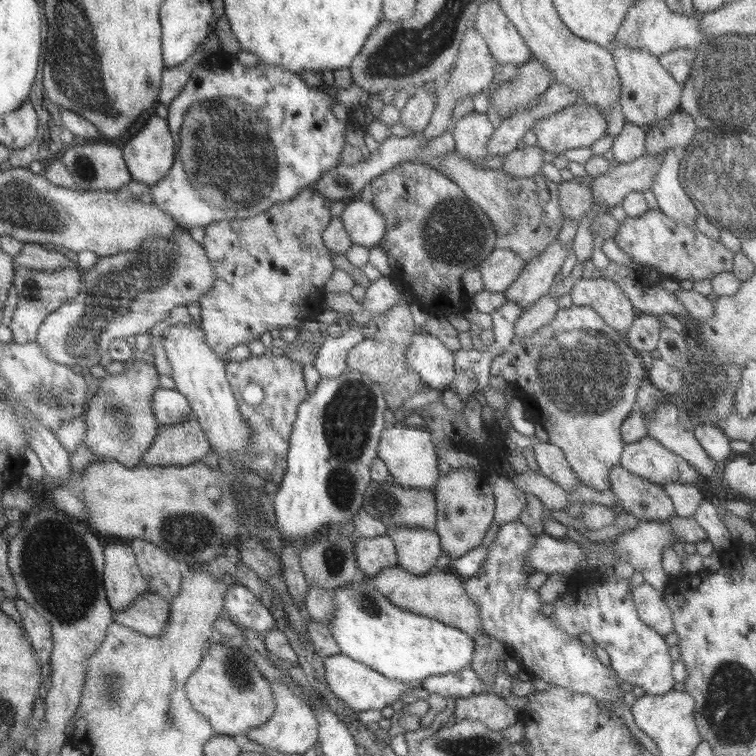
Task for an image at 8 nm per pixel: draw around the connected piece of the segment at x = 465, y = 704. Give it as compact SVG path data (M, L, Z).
M480 693L457 699L452 715L456 716L456 721L482 721L487 727L497 731L512 726L516 723L516 718L520 717L514 708L510 708L502 700L502 697L492 693Z

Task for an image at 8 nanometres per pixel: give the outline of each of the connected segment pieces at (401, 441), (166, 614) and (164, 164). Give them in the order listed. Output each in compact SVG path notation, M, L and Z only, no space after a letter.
M400 421L393 425L386 425L381 432L381 442L377 446L377 458L386 464L388 475L399 486L410 489L434 492L441 475L438 469L438 455L429 431L406 426Z
M147 593L126 611L113 612L113 622L149 636L160 636L169 624L172 603L161 595Z
M155 115L121 149L133 180L156 184L168 176L176 160L177 147L169 123Z

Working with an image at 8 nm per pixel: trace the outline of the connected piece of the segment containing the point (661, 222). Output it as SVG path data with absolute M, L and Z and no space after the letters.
M658 207L646 211L642 216L626 217L613 238L626 252L634 265L656 268L660 274L675 280L709 281L722 272L733 272L732 256L735 253L726 248L720 238L713 239L694 225L686 225L670 218Z

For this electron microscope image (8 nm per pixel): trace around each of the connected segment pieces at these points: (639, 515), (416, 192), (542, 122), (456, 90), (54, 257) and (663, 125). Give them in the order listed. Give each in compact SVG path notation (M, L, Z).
M621 464L609 474L609 482L612 484L610 490L614 491L614 494L618 497L618 505L624 507L622 512L629 512L630 515L633 515L639 521L647 519L664 522L676 515L673 500L669 498L669 494L663 486L649 482L636 474L631 474Z
M420 160L398 164L384 172L382 176L370 182L370 190L373 205L388 219L389 230L379 246L390 260L392 275L404 285L408 294L412 295L415 304L429 315L436 314L442 317L452 317L453 314L464 315L472 295L464 291L462 274L480 267L481 265L476 262L490 257L496 248L496 232L485 211L469 199L454 179L448 178L446 174L442 174L442 170L436 170L434 166Z
M575 103L555 115L540 118L532 130L537 136L536 145L546 153L557 156L572 148L588 148L594 146L595 142L602 142L602 138L608 134L608 118L597 106L580 106Z
M470 25L466 31L464 40L461 42L460 57L453 68L449 70L450 77L446 87L437 93L437 106L433 111L433 117L428 128L423 130L423 135L427 139L436 138L452 127L452 113L458 105L458 101L462 101L462 97L470 96L473 98L475 94L483 92L486 86L491 86L496 77L497 60L493 58L492 52L489 50L489 44L477 32L474 25Z
M25 242L19 254L13 256L17 265L29 267L30 270L53 271L64 268L80 268L78 262L67 260L58 251L46 250L45 246Z
M679 110L670 117L646 128L646 153L658 156L658 154L669 150L682 151L687 145L692 145L693 138L699 130L696 120L692 119L683 110Z

